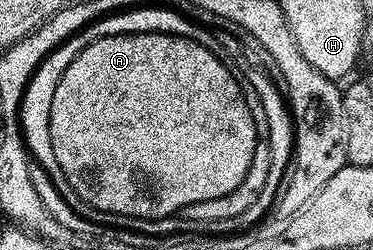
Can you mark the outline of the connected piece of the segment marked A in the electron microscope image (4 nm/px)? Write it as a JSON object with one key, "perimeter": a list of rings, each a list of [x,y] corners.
{"perimeter":[[[160,31],[101,37],[81,49],[81,53],[69,61],[69,69],[61,73],[61,81],[57,81],[53,106],[49,109],[49,137],[53,137],[53,154],[57,157],[57,165],[61,165],[65,181],[69,181],[81,201],[98,211],[144,221],[175,217],[197,201],[213,201],[217,197],[225,197],[225,193],[233,193],[233,189],[245,181],[245,173],[249,173],[249,165],[253,161],[253,149],[259,142],[259,134],[253,125],[253,113],[249,113],[249,105],[245,105],[245,93],[241,93],[241,85],[223,60],[197,41]]]}

